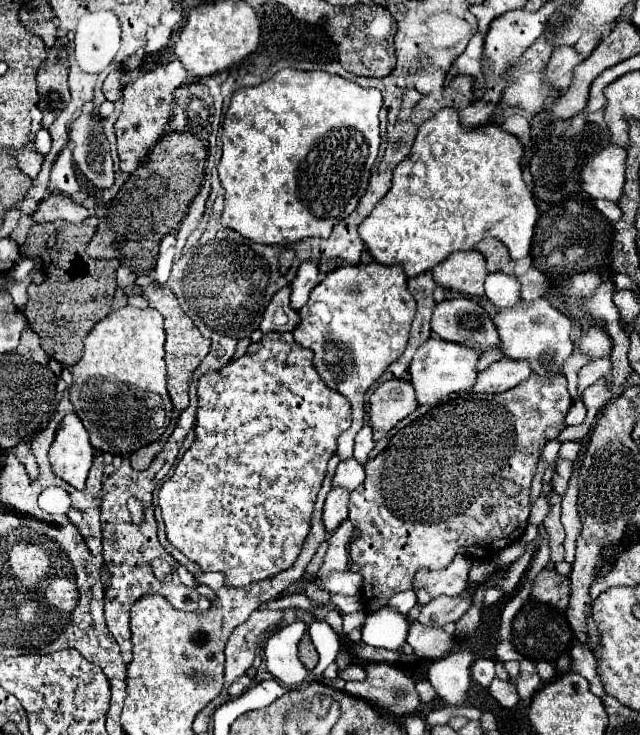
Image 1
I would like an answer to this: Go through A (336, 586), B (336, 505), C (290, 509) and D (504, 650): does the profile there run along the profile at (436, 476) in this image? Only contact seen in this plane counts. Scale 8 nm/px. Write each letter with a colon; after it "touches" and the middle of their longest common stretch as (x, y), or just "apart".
A: touches (362, 579)
B: touches (348, 505)
C: apart
D: apart

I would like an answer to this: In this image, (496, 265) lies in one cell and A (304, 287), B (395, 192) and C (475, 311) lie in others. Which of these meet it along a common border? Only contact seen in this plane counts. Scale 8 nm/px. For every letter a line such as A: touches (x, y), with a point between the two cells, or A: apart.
A: apart
B: touches (499, 241)
C: apart

